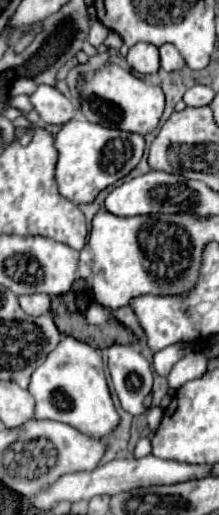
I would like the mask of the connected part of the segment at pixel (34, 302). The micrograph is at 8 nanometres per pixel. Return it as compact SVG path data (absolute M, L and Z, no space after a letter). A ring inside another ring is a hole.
M36 293L36 295L20 295L20 307L28 315L44 315L50 311L50 297Z

